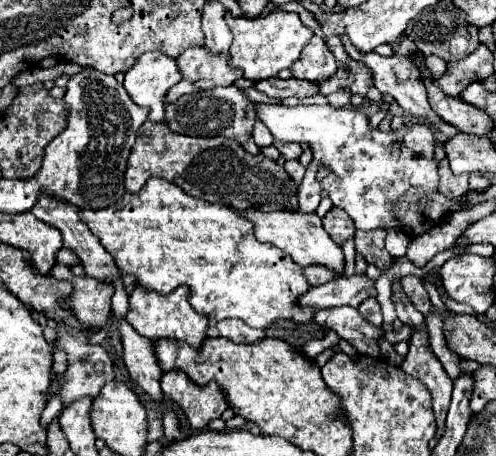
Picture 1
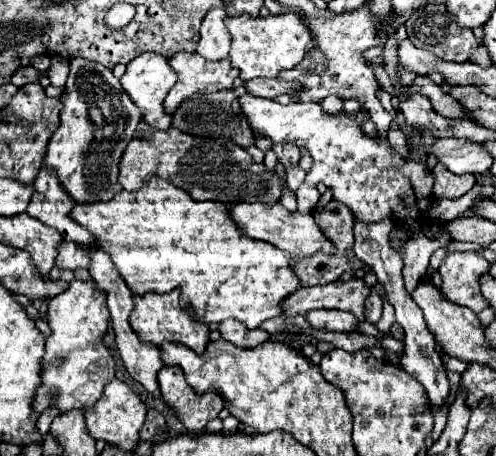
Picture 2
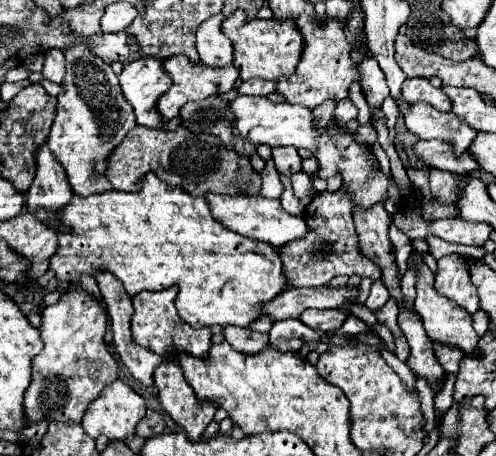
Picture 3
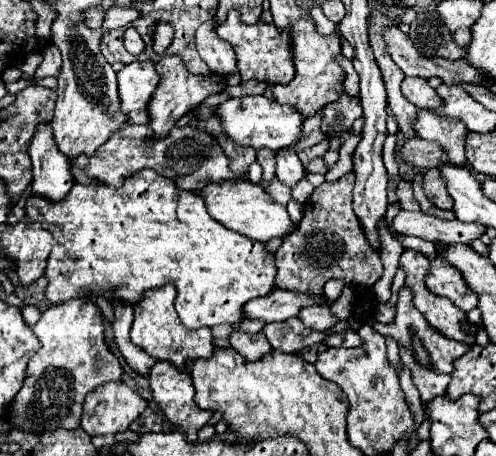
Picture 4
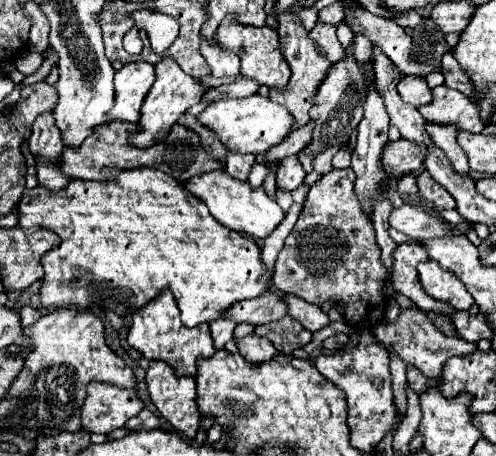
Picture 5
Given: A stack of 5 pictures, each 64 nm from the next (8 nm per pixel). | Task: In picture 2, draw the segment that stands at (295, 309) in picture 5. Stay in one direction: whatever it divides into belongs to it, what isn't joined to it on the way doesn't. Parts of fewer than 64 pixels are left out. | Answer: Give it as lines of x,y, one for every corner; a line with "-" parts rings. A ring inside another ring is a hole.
312,310
306,314
306,320
314,328
330,332
358,332
358,318
344,310

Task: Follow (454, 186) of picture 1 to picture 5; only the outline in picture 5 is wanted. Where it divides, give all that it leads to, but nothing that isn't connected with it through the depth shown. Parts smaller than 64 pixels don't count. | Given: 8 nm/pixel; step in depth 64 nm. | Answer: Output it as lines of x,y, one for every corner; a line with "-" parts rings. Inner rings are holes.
424,170
422,174
418,174
416,180
418,180
420,194
422,194
426,200
430,200
430,202
434,202
436,206
446,208
446,210
450,210
450,208
456,206
454,198
448,194
448,190
446,190
442,184
438,184
426,170

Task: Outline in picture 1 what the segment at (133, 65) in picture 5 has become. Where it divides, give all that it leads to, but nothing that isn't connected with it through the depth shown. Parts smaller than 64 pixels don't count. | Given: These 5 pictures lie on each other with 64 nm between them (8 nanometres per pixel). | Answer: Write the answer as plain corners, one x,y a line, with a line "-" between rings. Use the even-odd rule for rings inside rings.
146,52
132,70
126,72
124,88
136,104
150,108
150,120
164,122
162,98
168,88
180,80
182,76
174,58
162,52

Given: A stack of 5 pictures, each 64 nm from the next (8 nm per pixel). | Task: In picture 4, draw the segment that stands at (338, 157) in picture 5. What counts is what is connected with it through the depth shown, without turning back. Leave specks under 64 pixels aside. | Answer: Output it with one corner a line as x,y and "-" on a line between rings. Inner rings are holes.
350,135
342,144
339,151
338,162
326,173
325,180
327,182
335,182
353,169
352,155
357,147
361,137
358,135

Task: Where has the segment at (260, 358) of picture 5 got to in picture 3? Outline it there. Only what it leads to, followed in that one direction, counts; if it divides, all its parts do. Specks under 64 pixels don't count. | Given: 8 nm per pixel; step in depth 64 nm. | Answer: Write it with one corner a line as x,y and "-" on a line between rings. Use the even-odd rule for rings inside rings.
228,324
228,326
224,326
222,334
224,334
226,342
230,342
236,350
240,350
244,354
256,354
264,346
268,346
268,334
254,332
250,328
240,328
240,326

